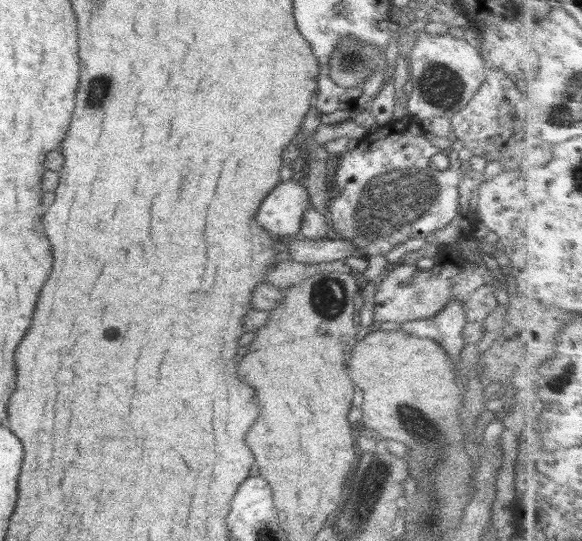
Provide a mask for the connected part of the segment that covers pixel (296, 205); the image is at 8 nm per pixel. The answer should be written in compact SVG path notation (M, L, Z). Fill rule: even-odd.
M281 181L260 203L256 220L274 237L296 235L310 203L310 194L302 182Z

